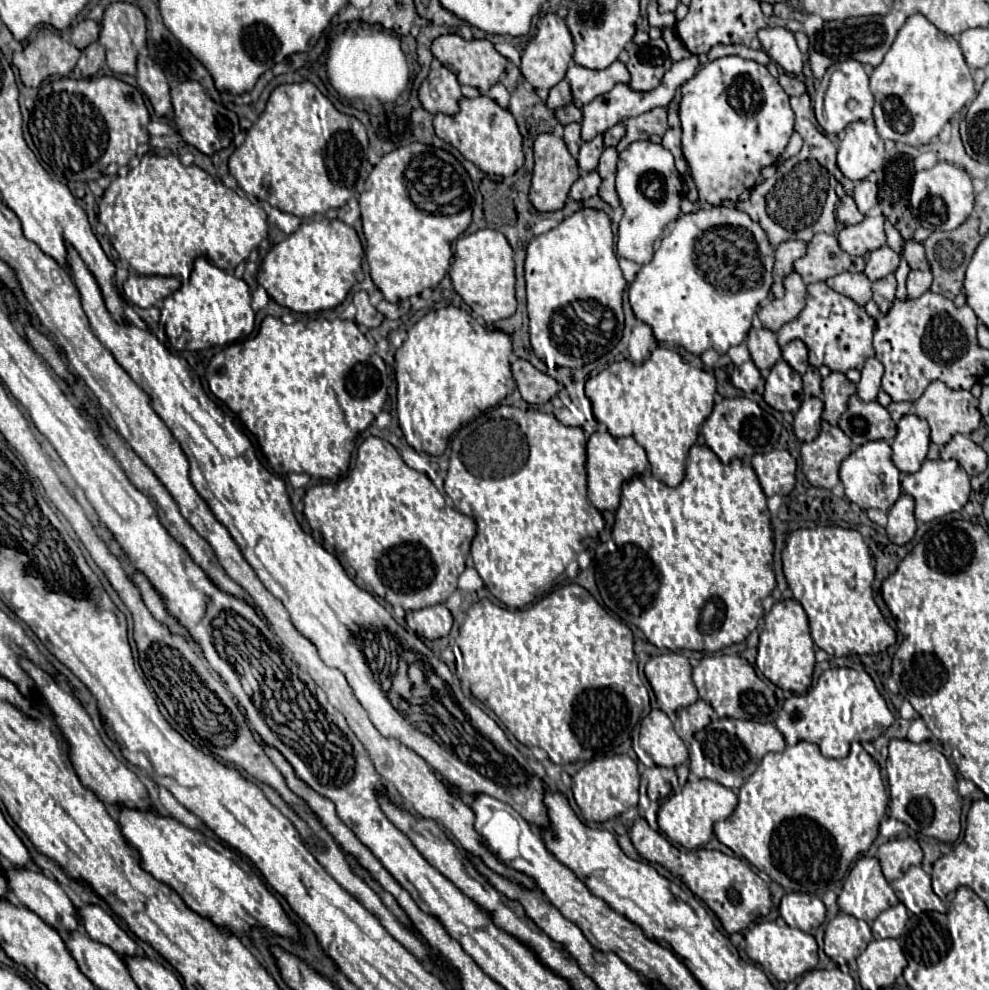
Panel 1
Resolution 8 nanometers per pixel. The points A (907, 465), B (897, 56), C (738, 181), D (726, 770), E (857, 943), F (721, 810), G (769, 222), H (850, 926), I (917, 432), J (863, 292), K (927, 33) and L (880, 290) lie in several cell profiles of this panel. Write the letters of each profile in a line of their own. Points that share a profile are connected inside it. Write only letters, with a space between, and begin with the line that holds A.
A I
B K
C
D
E H
F
G
J
L

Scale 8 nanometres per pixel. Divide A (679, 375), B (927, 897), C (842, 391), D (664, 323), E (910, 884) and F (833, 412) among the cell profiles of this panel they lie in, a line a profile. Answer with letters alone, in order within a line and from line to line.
A
B E
C F
D

